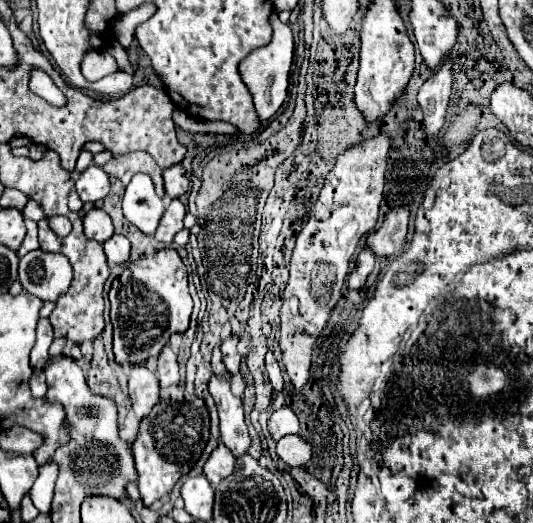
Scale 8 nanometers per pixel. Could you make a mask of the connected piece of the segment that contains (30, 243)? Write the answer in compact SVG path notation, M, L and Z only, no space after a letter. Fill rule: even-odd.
M26 220L26 228L28 228L28 232L26 232L26 238L24 238L24 242L22 242L20 250L18 250L18 256L24 256L26 252L36 250L40 246L38 244L38 226L36 226L36 222L34 220Z

